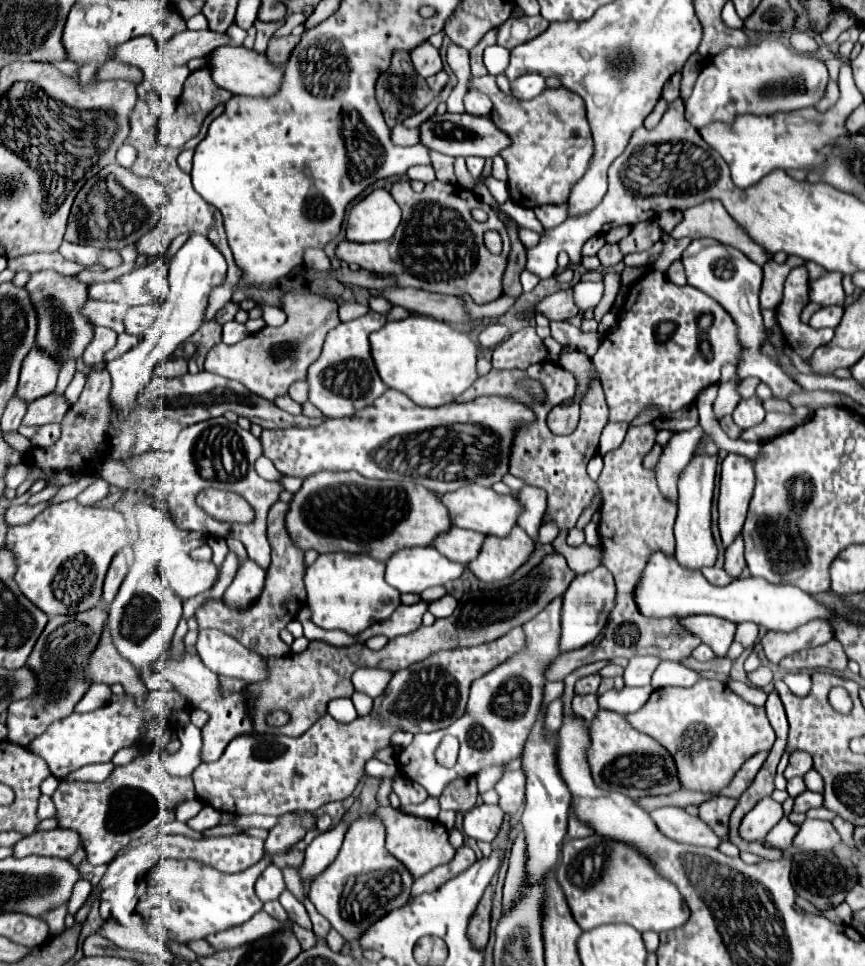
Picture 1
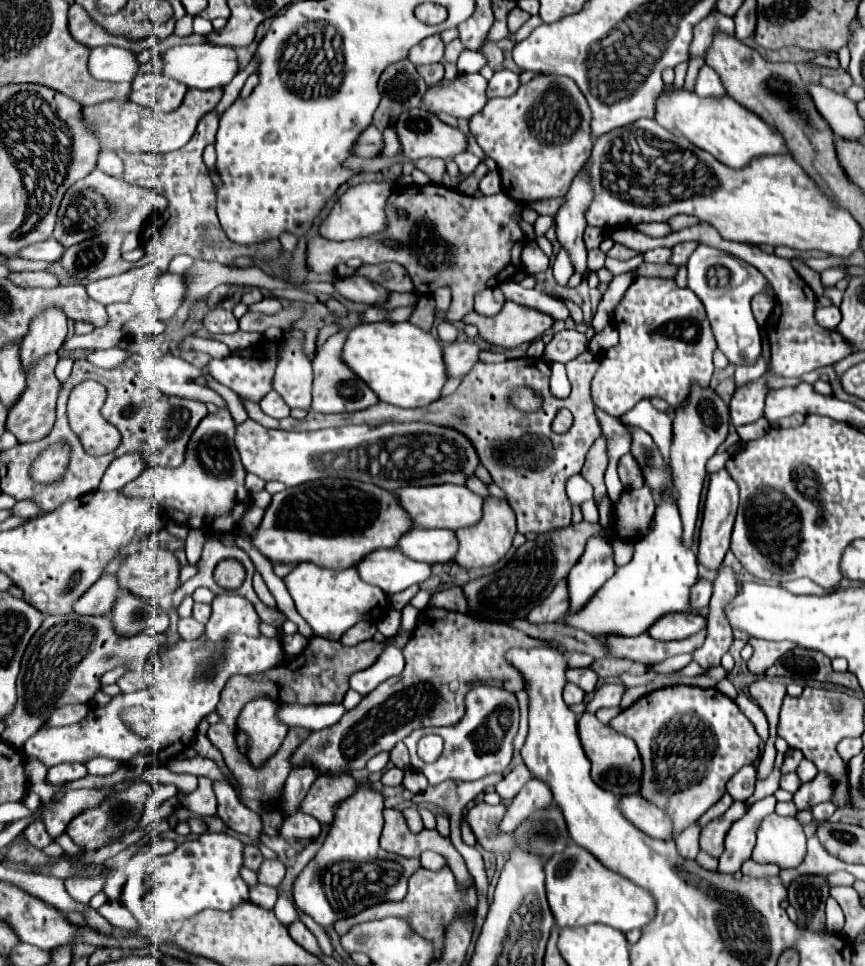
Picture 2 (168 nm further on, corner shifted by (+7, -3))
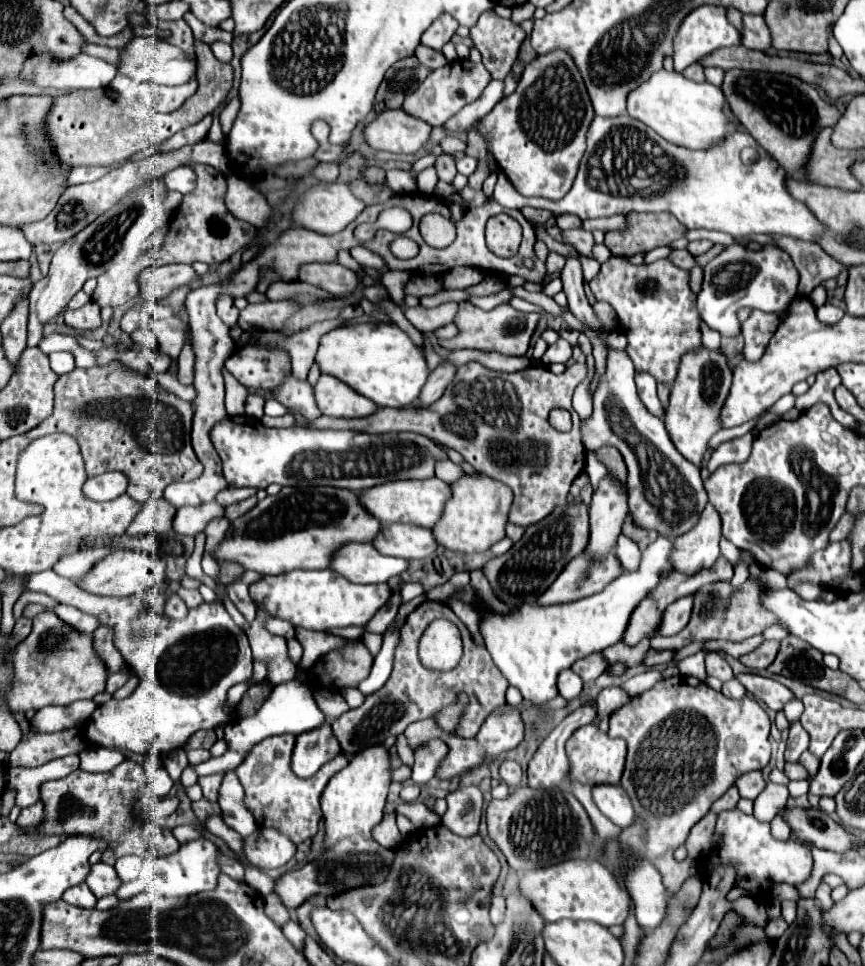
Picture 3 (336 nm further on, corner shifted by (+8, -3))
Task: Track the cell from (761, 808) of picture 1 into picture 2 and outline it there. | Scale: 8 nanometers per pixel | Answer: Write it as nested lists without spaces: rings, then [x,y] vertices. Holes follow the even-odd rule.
[[[774,795],[756,801],[748,809],[748,813],[730,827],[726,835],[726,851],[720,855],[720,865],[718,865],[720,873],[736,873],[742,861],[746,861],[752,855],[752,849],[756,845],[758,823],[762,823],[764,817],[774,813],[774,805],[776,805]]]

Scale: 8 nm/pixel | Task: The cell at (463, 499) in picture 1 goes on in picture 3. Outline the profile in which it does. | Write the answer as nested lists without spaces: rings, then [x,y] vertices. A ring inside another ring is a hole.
[[[437,477],[421,481],[405,479],[399,483],[383,483],[379,487],[369,487],[367,491],[361,491],[359,503],[363,503],[363,507],[367,507],[367,511],[371,511],[371,515],[375,515],[375,519],[379,519],[379,523],[383,525],[411,523],[431,529],[439,521],[443,505],[449,499],[449,495],[451,495],[449,485]]]

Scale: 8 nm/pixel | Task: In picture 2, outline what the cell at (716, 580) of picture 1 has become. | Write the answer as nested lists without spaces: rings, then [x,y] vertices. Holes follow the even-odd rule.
[[[700,579],[700,581],[692,587],[692,605],[696,605],[696,609],[702,607],[702,605],[708,605],[710,595],[712,595],[712,581]]]

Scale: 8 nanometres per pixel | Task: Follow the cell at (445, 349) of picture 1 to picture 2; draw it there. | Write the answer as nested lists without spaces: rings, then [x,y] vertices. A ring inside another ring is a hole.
[[[382,321],[356,327],[346,339],[342,359],[368,383],[380,401],[398,407],[426,407],[428,403],[434,403],[442,397],[442,389],[448,381],[442,343],[432,333],[408,321]]]

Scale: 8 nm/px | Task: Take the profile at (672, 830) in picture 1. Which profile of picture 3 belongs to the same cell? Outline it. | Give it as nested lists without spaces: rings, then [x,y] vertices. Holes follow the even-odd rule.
[[[621,785],[593,787],[593,803],[605,817],[609,817],[621,829],[633,823],[633,817],[635,817],[633,805]]]

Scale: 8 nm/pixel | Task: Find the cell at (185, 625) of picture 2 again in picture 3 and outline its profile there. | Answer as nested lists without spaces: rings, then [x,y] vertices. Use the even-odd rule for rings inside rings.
[[[169,595],[165,601],[165,615],[171,619],[183,619],[187,615],[187,605],[183,603],[183,599],[179,599],[179,595]]]

